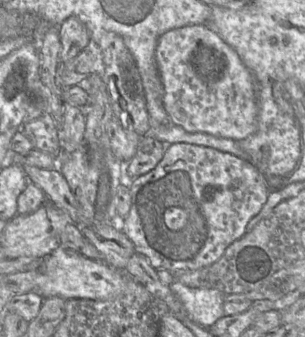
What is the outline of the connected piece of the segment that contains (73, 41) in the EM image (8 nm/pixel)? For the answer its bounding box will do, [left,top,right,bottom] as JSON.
[58,16,91,63]

